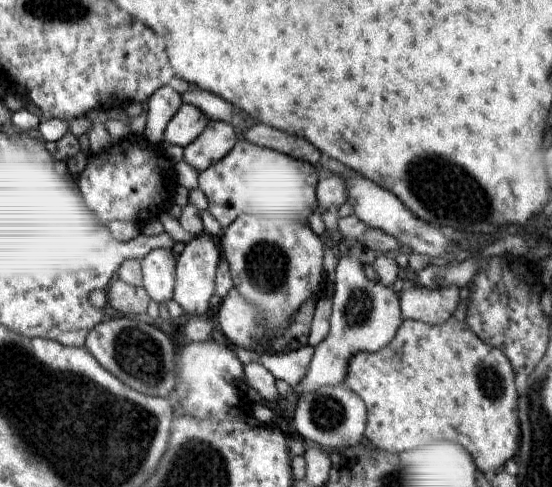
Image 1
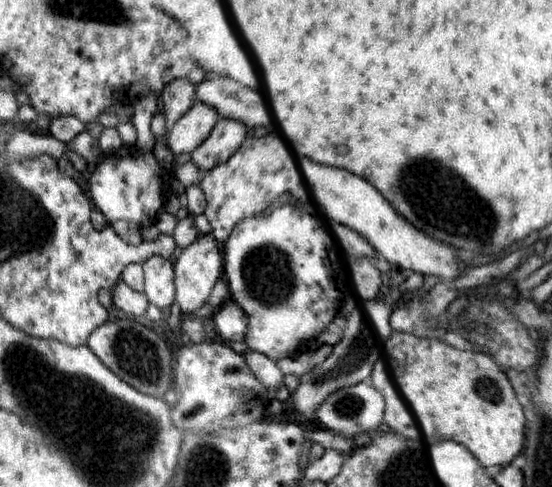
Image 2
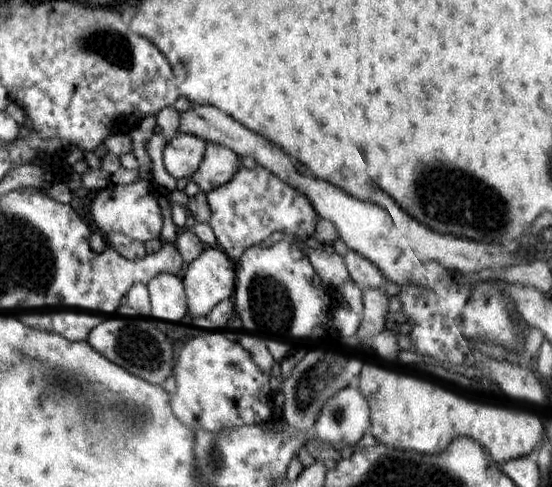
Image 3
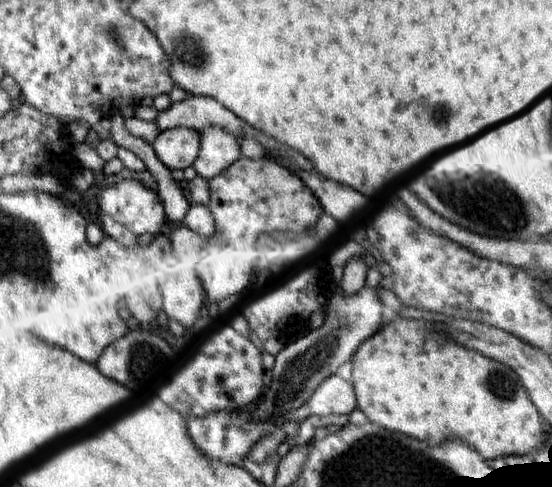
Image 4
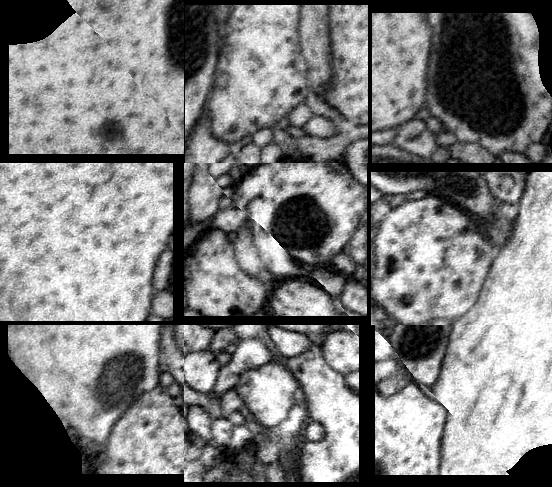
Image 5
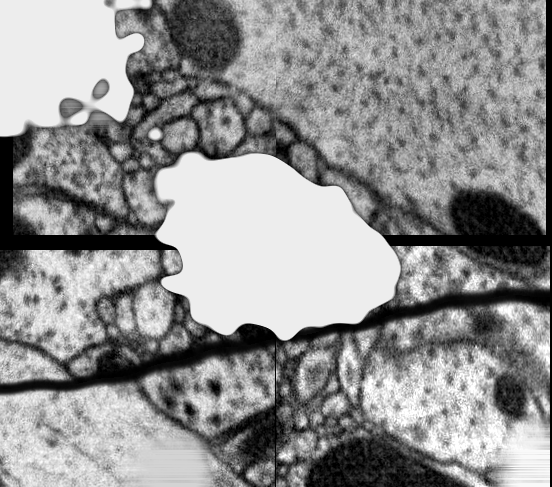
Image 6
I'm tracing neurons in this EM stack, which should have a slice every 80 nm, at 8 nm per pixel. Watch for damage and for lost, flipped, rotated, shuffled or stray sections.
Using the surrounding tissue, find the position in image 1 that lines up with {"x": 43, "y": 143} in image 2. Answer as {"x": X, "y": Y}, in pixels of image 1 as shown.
{"x": 36, "y": 145}

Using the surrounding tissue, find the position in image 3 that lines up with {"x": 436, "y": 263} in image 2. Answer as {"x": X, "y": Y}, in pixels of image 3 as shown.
{"x": 441, "y": 254}

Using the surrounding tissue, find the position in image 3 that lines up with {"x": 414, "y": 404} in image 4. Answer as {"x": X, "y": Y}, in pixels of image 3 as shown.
{"x": 424, "y": 413}

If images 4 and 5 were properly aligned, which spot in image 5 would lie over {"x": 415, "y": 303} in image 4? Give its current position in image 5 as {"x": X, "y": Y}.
{"x": 299, "y": 84}

